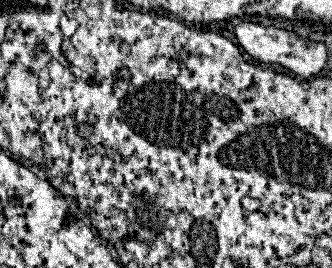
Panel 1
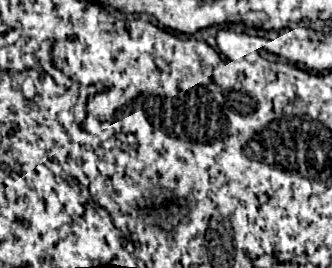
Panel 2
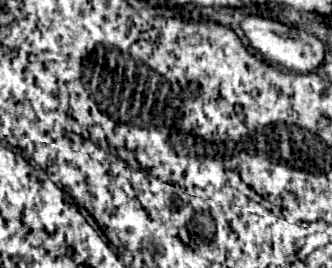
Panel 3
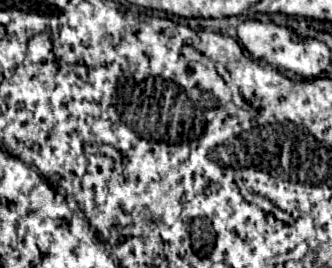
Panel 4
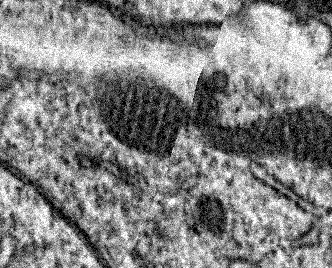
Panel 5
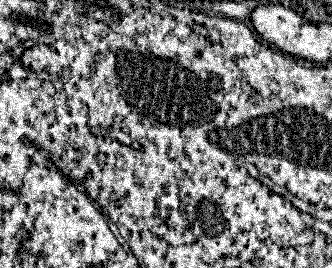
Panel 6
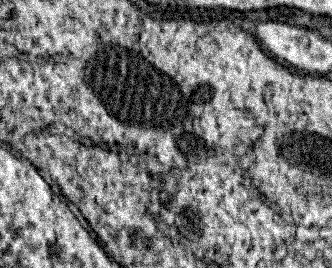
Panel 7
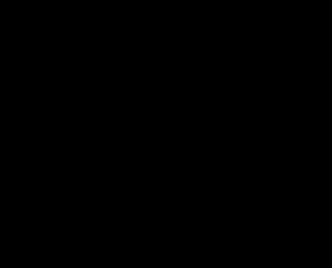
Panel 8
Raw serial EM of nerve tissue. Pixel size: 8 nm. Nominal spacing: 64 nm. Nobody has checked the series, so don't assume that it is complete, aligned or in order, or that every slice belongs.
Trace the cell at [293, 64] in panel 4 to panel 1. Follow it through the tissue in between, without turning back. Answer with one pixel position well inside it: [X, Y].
[305, 58]

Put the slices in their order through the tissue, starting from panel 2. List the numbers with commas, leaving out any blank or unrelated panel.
2, 1, 4, 6, 5, 3, 7

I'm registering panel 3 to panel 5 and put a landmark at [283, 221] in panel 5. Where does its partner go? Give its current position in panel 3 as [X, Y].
[277, 238]

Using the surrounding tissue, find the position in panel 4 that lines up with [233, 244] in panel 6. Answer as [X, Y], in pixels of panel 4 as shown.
[223, 258]

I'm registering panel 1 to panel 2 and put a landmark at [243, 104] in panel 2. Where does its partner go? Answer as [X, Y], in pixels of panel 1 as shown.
[227, 111]

